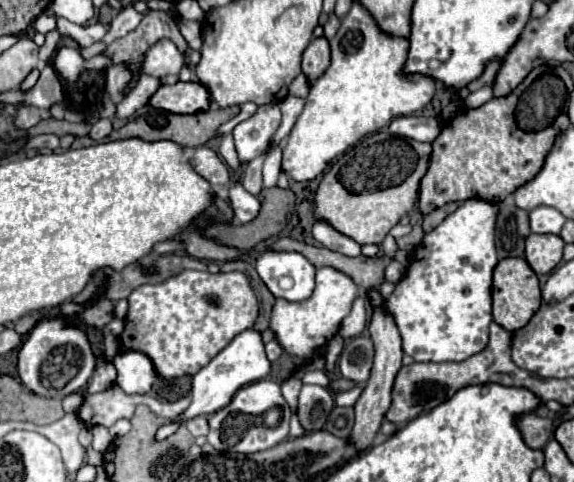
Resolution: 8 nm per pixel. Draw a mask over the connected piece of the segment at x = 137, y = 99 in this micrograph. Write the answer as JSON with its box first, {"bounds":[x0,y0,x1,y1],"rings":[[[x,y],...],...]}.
{"bounds":[115,75,161,119],"rings":[[[141,75],[137,85],[123,97],[123,101],[117,105],[117,111],[115,111],[115,117],[119,119],[129,119],[133,115],[133,111],[137,113],[143,105],[147,105],[147,101],[151,99],[151,95],[159,89],[161,81],[155,79],[155,77],[147,77],[147,75]]]}

